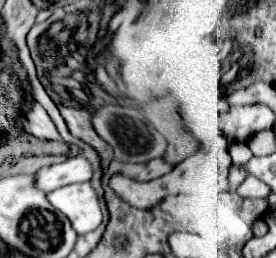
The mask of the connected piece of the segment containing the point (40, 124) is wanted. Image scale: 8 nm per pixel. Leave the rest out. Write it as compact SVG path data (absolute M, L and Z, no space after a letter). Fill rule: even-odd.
M35 99L32 100L31 111L27 113L27 131L39 139L61 139L59 131L55 127L55 123L51 121L51 117L47 115L47 111L41 107L41 103L37 103Z

